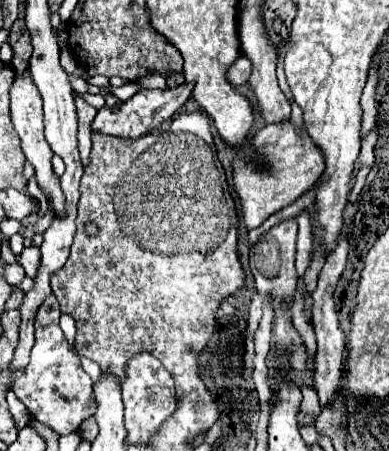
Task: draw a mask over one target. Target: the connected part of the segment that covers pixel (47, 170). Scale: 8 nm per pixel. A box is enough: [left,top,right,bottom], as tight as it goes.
[10,75,66,219]

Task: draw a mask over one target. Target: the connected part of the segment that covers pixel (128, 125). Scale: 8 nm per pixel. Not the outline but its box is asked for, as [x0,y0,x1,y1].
[92,83,192,139]

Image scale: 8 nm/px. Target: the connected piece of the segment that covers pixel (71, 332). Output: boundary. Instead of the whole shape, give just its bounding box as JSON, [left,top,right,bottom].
[59,314,77,353]

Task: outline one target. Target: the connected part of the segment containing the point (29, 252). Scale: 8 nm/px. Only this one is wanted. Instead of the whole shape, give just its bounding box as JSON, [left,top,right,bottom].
[20,247,40,277]

